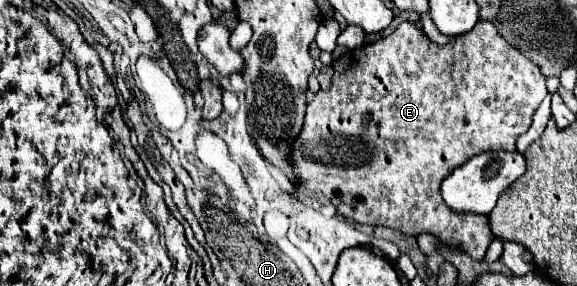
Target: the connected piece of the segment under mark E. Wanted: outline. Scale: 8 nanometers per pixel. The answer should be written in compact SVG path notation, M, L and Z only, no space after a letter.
M402 22L390 36L376 40L374 44L366 44L360 48L354 48L350 52L346 52L344 56L337 59L332 64L334 70L334 78L332 78L332 88L326 92L318 92L306 106L306 120L304 120L304 128L300 132L300 136L294 142L292 148L292 168L298 170L300 176L300 184L296 188L298 198L300 200L312 200L312 204L334 204L338 208L338 212L358 224L372 224L372 226L386 226L392 230L398 230L402 234L408 236L418 236L418 234L432 234L436 236L440 242L454 246L462 252L466 252L468 256L472 256L474 260L482 260L490 242L494 240L494 234L490 230L490 218L488 216L476 216L476 214L456 214L452 212L442 196L440 196L440 184L444 178L448 178L458 166L462 166L464 162L468 162L468 158L486 152L486 150L512 150L518 136L524 134L530 124L532 124L532 116L534 110L540 106L540 102L544 100L544 96L548 94L546 90L546 78L542 76L540 68L530 62L526 56L522 56L516 48L512 48L494 28L494 24L490 22L478 22L476 28L464 36L456 36L452 42L448 42L446 46L440 46L432 40L428 40L422 30L418 30L416 24L412 22Z

